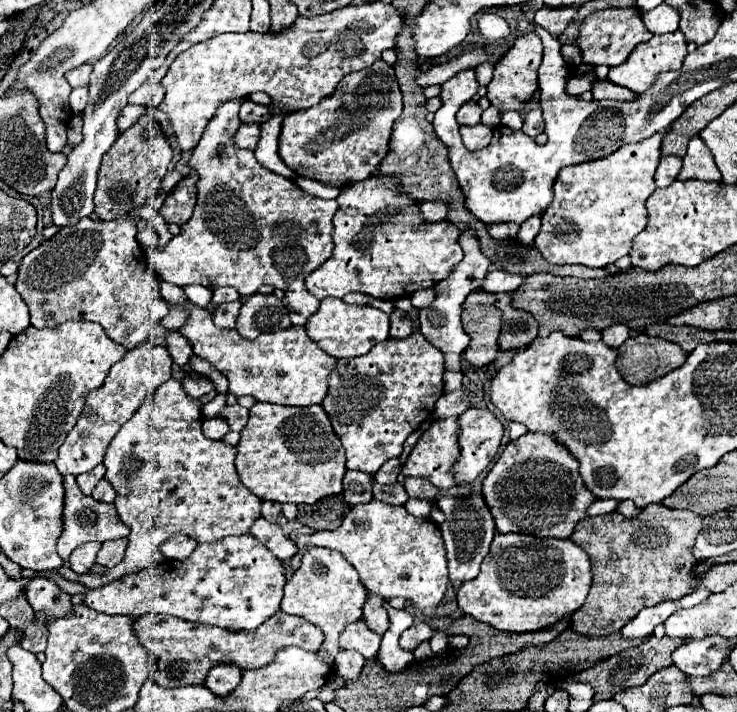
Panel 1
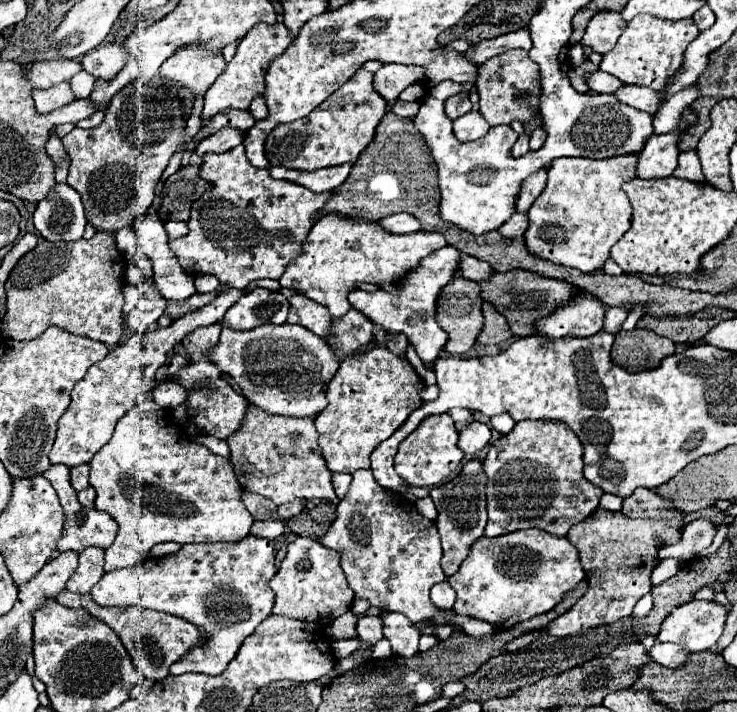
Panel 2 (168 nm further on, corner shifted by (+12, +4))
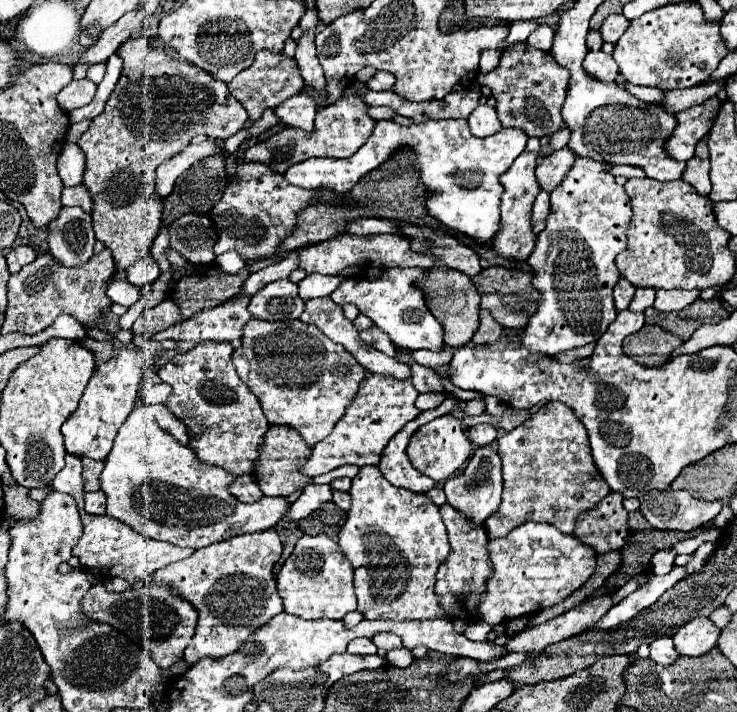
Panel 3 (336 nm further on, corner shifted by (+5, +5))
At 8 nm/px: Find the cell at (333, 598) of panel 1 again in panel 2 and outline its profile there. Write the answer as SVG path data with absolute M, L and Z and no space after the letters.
M302 536L288 544L286 558L280 564L280 570L270 580L270 588L276 594L274 614L318 624L328 624L336 620L350 610L354 600L354 594L348 588L348 582L340 568L340 554L328 550L318 540Z

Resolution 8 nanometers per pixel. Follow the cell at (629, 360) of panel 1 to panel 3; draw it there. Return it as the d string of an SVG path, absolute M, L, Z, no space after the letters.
M643 325L637 333L625 337L623 353L645 367L661 367L671 359L671 351L683 341L657 325Z

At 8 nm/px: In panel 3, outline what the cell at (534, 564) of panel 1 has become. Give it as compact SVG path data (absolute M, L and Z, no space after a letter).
M549 523L519 525L507 537L489 541L487 551L491 577L487 579L487 589L477 603L477 615L489 625L529 617L561 603L595 571L595 551L575 539L575 535L565 535Z

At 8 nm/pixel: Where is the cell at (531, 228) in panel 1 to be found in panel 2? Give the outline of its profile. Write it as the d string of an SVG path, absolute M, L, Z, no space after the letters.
M544 166L544 170L538 170L536 174L530 174L520 188L518 200L516 200L516 210L518 212L528 212L530 206L534 204L534 200L540 196L540 192L546 188L546 172L548 166Z

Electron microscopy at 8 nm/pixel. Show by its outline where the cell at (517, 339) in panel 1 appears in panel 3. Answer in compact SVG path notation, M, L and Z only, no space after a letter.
M483 309L479 313L479 317L481 317L481 325L479 325L479 331L473 337L473 343L487 343L487 345L491 345L491 343L499 341L501 333L503 333L503 327L497 321L493 321L491 313L487 313Z

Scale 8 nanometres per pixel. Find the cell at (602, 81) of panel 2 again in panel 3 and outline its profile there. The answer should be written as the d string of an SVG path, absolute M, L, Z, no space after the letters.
M621 81L621 87L625 87L627 93L631 93L633 97L639 97L641 101L657 103L657 101L663 99L663 91L657 89L657 87L637 87L637 85L631 85L627 81Z

